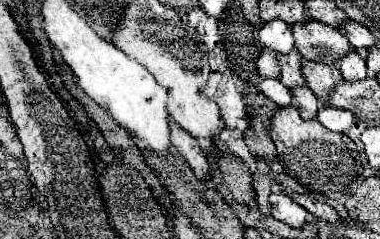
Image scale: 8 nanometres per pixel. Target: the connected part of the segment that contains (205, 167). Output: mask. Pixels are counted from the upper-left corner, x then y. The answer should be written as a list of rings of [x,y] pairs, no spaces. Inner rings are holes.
[[[170,122],[170,128],[172,128],[172,144],[174,144],[174,148],[184,156],[184,160],[194,170],[198,180],[210,182],[210,178],[212,178],[210,176],[210,162],[208,162],[206,154],[202,152],[200,144],[188,132],[184,132],[176,122]]]

